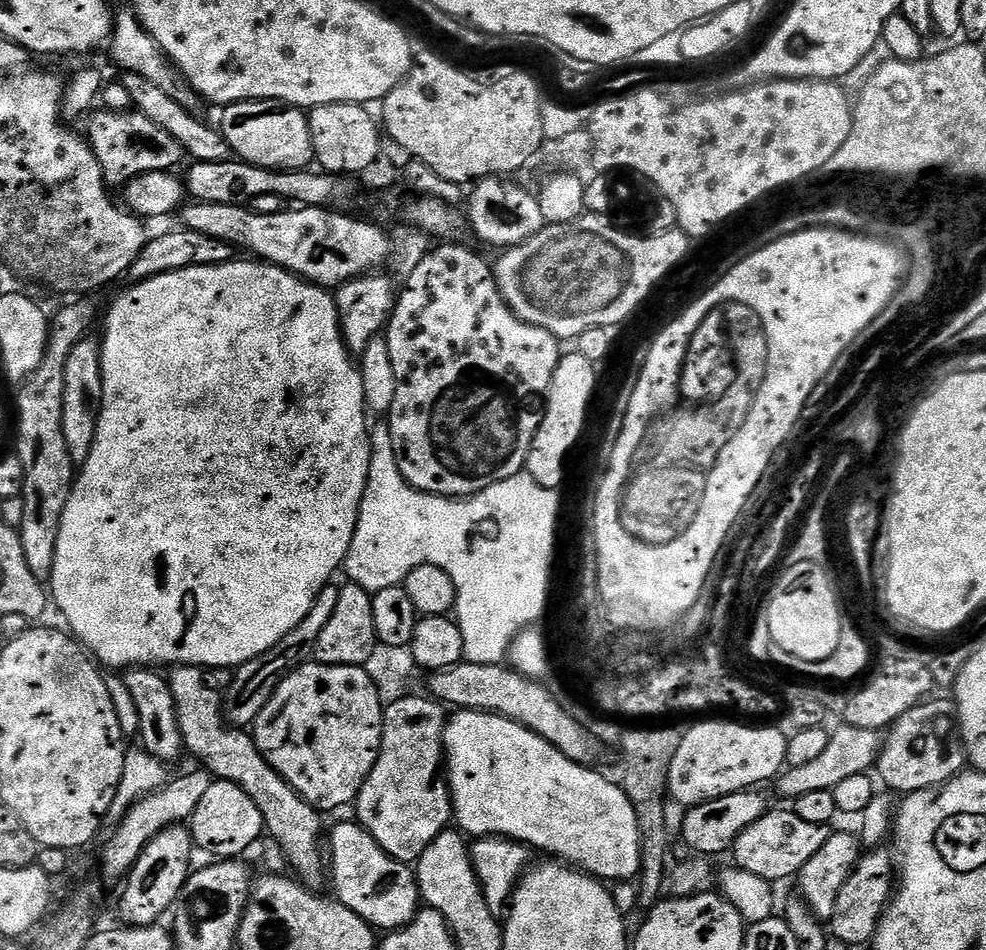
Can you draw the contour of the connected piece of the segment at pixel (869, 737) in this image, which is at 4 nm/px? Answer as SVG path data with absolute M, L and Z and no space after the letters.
M841 723L840 728L832 728L826 750L819 758L810 761L806 766L794 766L779 777L780 792L789 796L789 801L796 801L802 794L811 794L813 790L830 792L838 782L846 778L854 778L854 774L868 774L875 769L876 759L880 757L882 736L874 730L862 730L849 724Z

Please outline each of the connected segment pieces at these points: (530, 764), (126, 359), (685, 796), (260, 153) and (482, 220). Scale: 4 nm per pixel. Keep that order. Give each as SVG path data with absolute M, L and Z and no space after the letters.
M456 710L447 717L444 726L444 762L443 771L446 773L448 792L452 796L452 815L461 833L472 838L485 836L498 836L510 840L519 840L521 844L540 852L553 852L557 861L563 862L573 868L580 869L596 877L601 882L608 880L632 880L640 875L640 831L638 830L638 818L634 814L634 806L630 798L624 793L619 784L615 784L607 775L604 776L592 766L576 764L566 754L562 754L550 742L546 742L538 734L534 734L529 728L523 728L518 722L510 718L495 716L489 712L465 712Z
M233 258L224 264L194 266L155 276L125 287L125 292L107 305L108 321L104 324L100 346L100 417L94 446L90 446L90 458L79 465L66 510L62 510L50 581L51 599L55 607L56 604L60 607L68 623L67 631L105 669L185 664L202 669L235 670L282 642L282 638L310 614L310 606L314 606L320 591L330 583L336 571L341 571L348 557L372 457L370 416L364 407L360 369L344 344L331 291L309 284L276 264L256 258L244 259L248 260Z
M708 720L705 724L696 724L685 731L682 742L674 754L668 767L666 792L681 804L681 809L687 810L698 806L707 800L722 798L726 794L741 792L747 788L764 786L767 780L775 781L781 775L786 764L788 736L776 728L747 728L747 723L727 724L724 720Z
M244 100L240 104L227 105L223 112L224 117L218 121L218 127L224 133L226 142L232 147L233 153L243 163L277 170L304 170L313 163L312 139L305 109L281 104L274 100Z
M489 178L479 181L471 189L472 197L468 200L468 220L472 223L472 232L484 244L489 244L495 250L507 250L534 238L546 227L542 218L542 206L540 205L539 195L535 191L527 192L520 185L515 184L512 178Z

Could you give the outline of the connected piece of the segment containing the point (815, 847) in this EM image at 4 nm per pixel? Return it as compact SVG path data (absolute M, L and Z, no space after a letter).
M769 810L764 813L754 826L746 826L742 834L732 844L730 856L733 856L735 867L746 870L750 874L758 874L758 878L769 882L776 880L788 880L799 877L802 866L822 850L822 845L826 843L826 838L832 836L833 829L827 824L814 826L810 822L802 822L795 811L775 812Z

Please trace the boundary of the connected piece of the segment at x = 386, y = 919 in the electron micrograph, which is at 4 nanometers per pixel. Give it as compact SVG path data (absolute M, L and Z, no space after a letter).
M351 822L352 824L336 824L332 828L332 837L327 837L326 852L330 857L330 888L334 891L335 899L341 904L345 904L350 910L354 910L354 914L358 914L367 924L371 924L373 929L395 930L403 928L404 925L411 922L421 907L420 888L416 884L416 873L407 864L403 864L400 860L390 858L382 850L382 846L378 846L378 842L374 842L374 838L370 838L370 834L359 822Z

